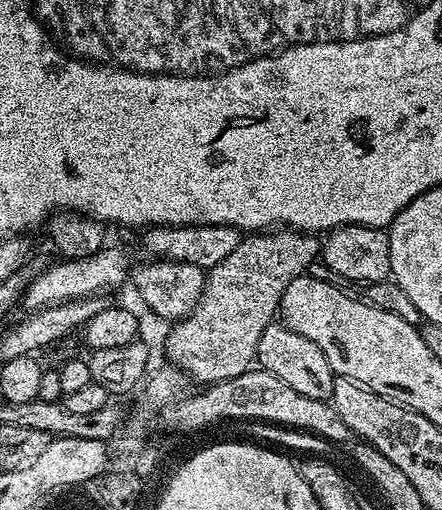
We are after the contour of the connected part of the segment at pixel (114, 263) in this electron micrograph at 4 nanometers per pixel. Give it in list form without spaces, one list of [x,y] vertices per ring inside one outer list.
[[[104,246],[92,256],[76,260],[60,259],[58,263],[36,275],[35,281],[23,293],[22,307],[27,307],[27,310],[38,310],[61,302],[85,300],[89,296],[110,293],[110,288],[119,288],[123,283],[128,283],[129,269],[132,267],[130,254],[111,246]]]

